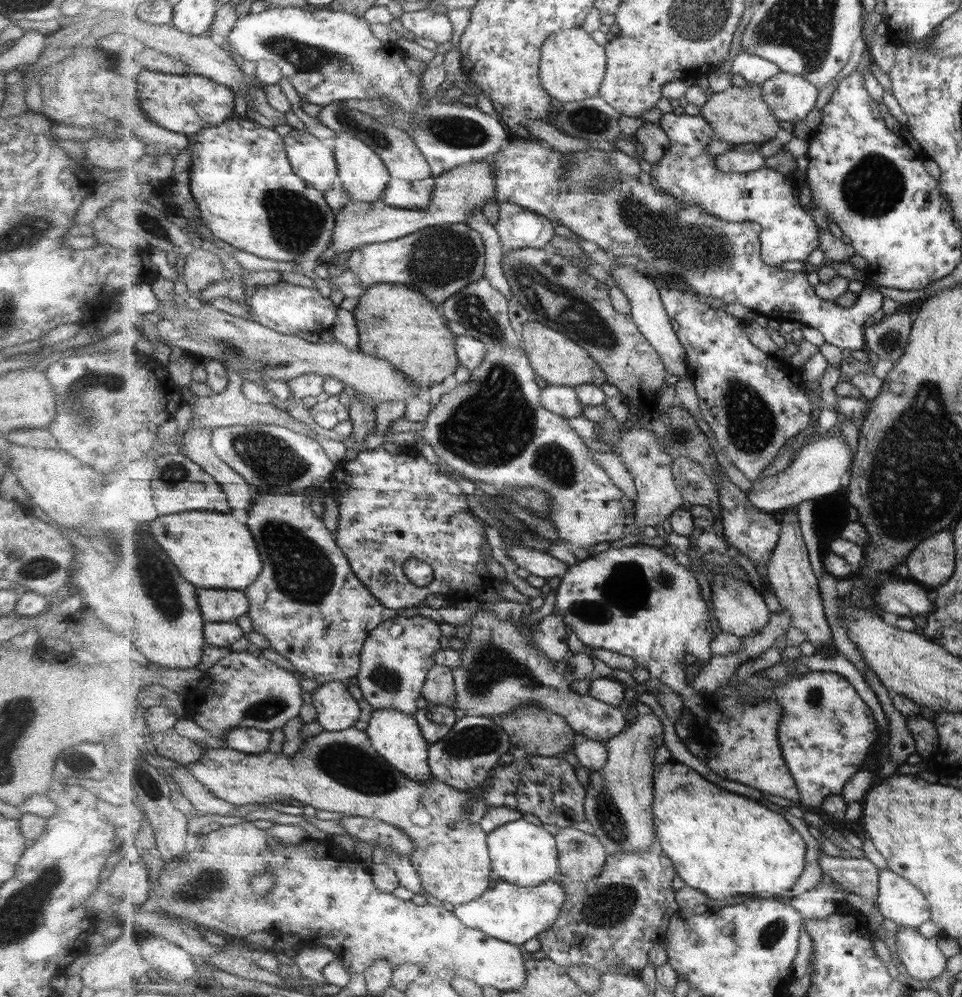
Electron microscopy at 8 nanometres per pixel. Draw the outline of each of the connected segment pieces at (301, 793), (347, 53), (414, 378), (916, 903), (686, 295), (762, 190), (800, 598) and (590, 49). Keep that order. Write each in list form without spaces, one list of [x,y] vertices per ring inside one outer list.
[[[355,727],[348,728],[347,730],[340,731],[325,731],[323,730],[318,735],[309,739],[306,743],[303,742],[299,750],[293,753],[293,756],[285,756],[285,754],[273,753],[270,751],[264,752],[261,755],[249,754],[241,752],[227,746],[226,748],[209,748],[205,747],[203,758],[200,761],[191,763],[189,765],[192,775],[195,775],[198,781],[201,781],[215,796],[235,804],[237,806],[245,806],[245,804],[264,804],[272,802],[281,802],[284,800],[287,803],[296,803],[298,805],[307,804],[311,805],[315,810],[348,814],[349,816],[361,816],[364,818],[380,819],[381,821],[397,827],[399,831],[407,832],[409,838],[413,839],[415,843],[415,852],[411,855],[413,858],[413,866],[419,872],[419,877],[422,881],[423,891],[441,901],[444,905],[450,907],[461,906],[467,904],[472,900],[477,900],[488,891],[491,886],[491,871],[492,871],[492,860],[490,857],[490,849],[486,844],[486,834],[483,828],[480,828],[479,824],[471,824],[469,822],[469,807],[477,799],[477,793],[475,791],[462,791],[461,789],[455,788],[453,785],[447,784],[442,781],[439,777],[431,777],[428,781],[418,781],[408,777],[405,773],[397,770],[388,760],[385,760],[384,756],[376,750],[372,745],[370,736],[365,730],[357,730]]]
[[[278,8],[266,9],[260,13],[247,13],[224,38],[244,59],[258,63],[260,60],[272,60],[277,63],[282,73],[295,88],[304,102],[327,106],[341,100],[379,99],[390,100],[397,109],[390,116],[396,120],[394,126],[402,128],[416,141],[421,152],[431,165],[435,177],[457,167],[479,162],[492,157],[503,150],[509,143],[509,132],[500,119],[486,114],[477,107],[467,106],[457,101],[457,98],[445,101],[441,99],[441,90],[431,99],[422,100],[422,76],[411,75],[411,70],[405,62],[407,54],[396,42],[383,42],[373,36],[371,23],[365,18],[353,13],[327,8]]]
[[[381,283],[371,285],[369,288],[365,288],[353,311],[357,317],[360,338],[359,350],[369,354],[369,356],[387,360],[397,370],[401,370],[422,391],[428,391],[433,384],[439,384],[447,376],[455,374],[457,366],[460,365],[456,352],[456,334],[451,332],[448,325],[449,320],[440,311],[440,306],[419,289],[404,284]]]
[[[888,867],[879,873],[879,895],[875,900],[884,918],[916,929],[932,918],[930,902],[919,888]]]
[[[661,286],[660,295],[668,315],[679,324],[679,340],[687,351],[690,376],[700,399],[702,417],[714,432],[723,454],[747,479],[755,482],[766,476],[766,470],[779,454],[779,448],[805,430],[813,419],[813,406],[809,400],[803,373],[799,368],[788,367],[773,355],[759,350],[747,334],[749,322],[732,316],[722,308],[715,309],[695,298],[695,292],[682,292],[677,288]]]
[[[665,113],[662,114],[659,124],[662,130],[670,139],[669,145],[657,165],[653,167],[646,166],[653,175],[653,184],[657,184],[662,190],[672,194],[679,200],[684,200],[687,205],[696,204],[704,208],[710,214],[718,216],[721,220],[727,222],[751,222],[759,223],[762,227],[760,236],[762,242],[762,259],[765,264],[771,266],[781,265],[783,262],[793,262],[793,260],[806,261],[813,250],[820,248],[820,230],[824,225],[822,219],[816,218],[808,210],[803,209],[799,202],[799,185],[791,187],[787,183],[787,174],[777,172],[770,167],[754,170],[753,172],[723,172],[716,165],[716,156],[709,155],[705,151],[705,146],[712,140],[717,139],[715,128],[711,126],[701,115],[689,115]]]
[[[798,507],[784,508],[777,514],[781,523],[781,534],[777,548],[766,565],[771,590],[777,596],[782,608],[791,614],[791,627],[801,629],[816,649],[832,646],[831,628],[825,618],[823,598],[819,592],[818,576],[812,569],[810,552],[802,533]]]
[[[581,27],[554,33],[545,41],[541,52],[541,80],[552,98],[567,103],[587,100],[600,94],[608,70],[608,55],[606,47],[597,44],[591,33]]]

